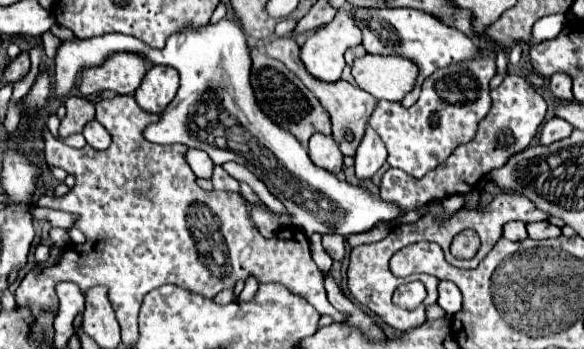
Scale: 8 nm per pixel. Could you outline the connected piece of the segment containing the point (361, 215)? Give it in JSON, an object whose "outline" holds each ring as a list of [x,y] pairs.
{"outline":[[[222,19],[218,25],[208,25],[198,31],[174,33],[164,49],[154,49],[122,33],[64,41],[56,53],[54,69],[54,95],[58,103],[72,91],[80,71],[104,65],[114,53],[134,53],[144,57],[150,65],[170,65],[180,73],[180,89],[172,105],[166,107],[158,123],[146,127],[144,135],[148,141],[158,145],[184,143],[206,151],[216,165],[226,161],[244,165],[286,205],[294,215],[294,225],[308,237],[312,233],[338,233],[346,237],[368,231],[378,221],[388,223],[404,213],[394,203],[374,199],[364,187],[338,181],[336,175],[316,167],[298,139],[280,129],[258,109],[250,89],[250,51],[246,35],[236,21]]]}

